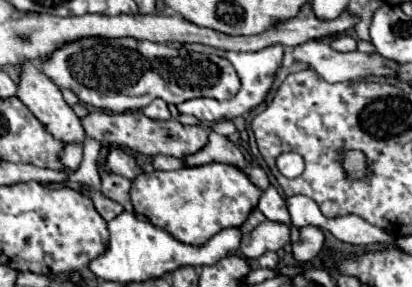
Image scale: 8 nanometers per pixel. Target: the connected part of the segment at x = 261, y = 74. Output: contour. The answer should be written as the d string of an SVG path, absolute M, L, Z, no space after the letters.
M192 43L192 45L184 45L184 47L186 47L188 51L214 53L214 55L226 57L226 59L234 65L234 69L236 69L236 73L238 73L238 77L240 77L240 83L242 83L242 87L240 87L240 91L236 93L236 97L232 97L232 99L228 99L228 101L190 99L190 101L184 101L184 103L176 105L178 113L182 113L182 115L194 115L194 117L198 117L200 121L208 121L208 123L218 123L218 121L224 121L224 119L234 119L234 117L240 117L240 115L252 111L254 107L258 107L258 105L266 99L266 95L268 95L268 91L270 91L270 87L272 87L272 83L274 83L274 75L276 75L276 71L278 71L280 63L282 63L282 53L284 53L282 47L266 47L264 51L256 51L256 53L222 51L222 49L214 49L214 47L208 47L208 45L194 45L194 43Z

